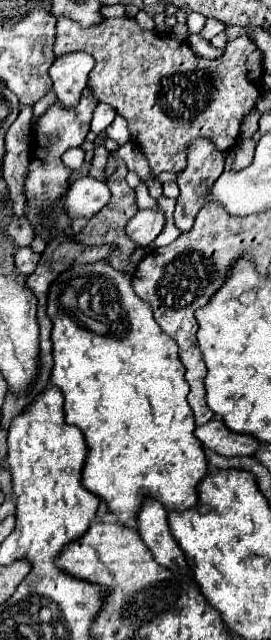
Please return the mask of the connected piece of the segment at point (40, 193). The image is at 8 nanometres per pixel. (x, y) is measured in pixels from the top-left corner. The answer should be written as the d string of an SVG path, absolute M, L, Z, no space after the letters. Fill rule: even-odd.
M84 88L82 98L78 102L78 106L74 110L66 110L58 104L54 104L34 126L32 134L30 134L30 166L28 166L28 178L26 178L26 200L30 206L36 208L44 208L48 210L50 206L54 206L60 196L68 190L68 176L70 176L70 168L66 168L60 160L60 156L74 146L80 146L90 130L90 120L92 120L92 112L96 108L98 100L94 96L90 96L90 90Z

